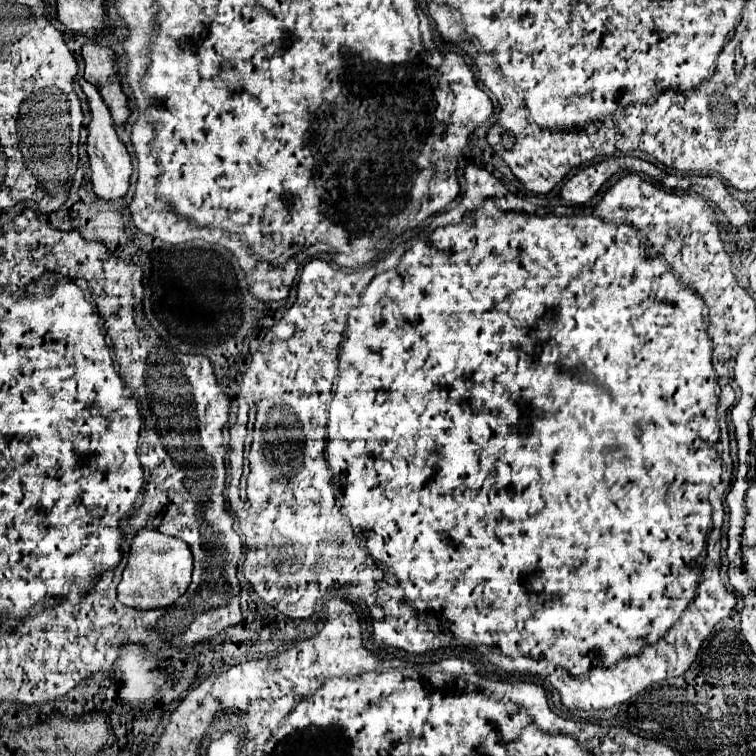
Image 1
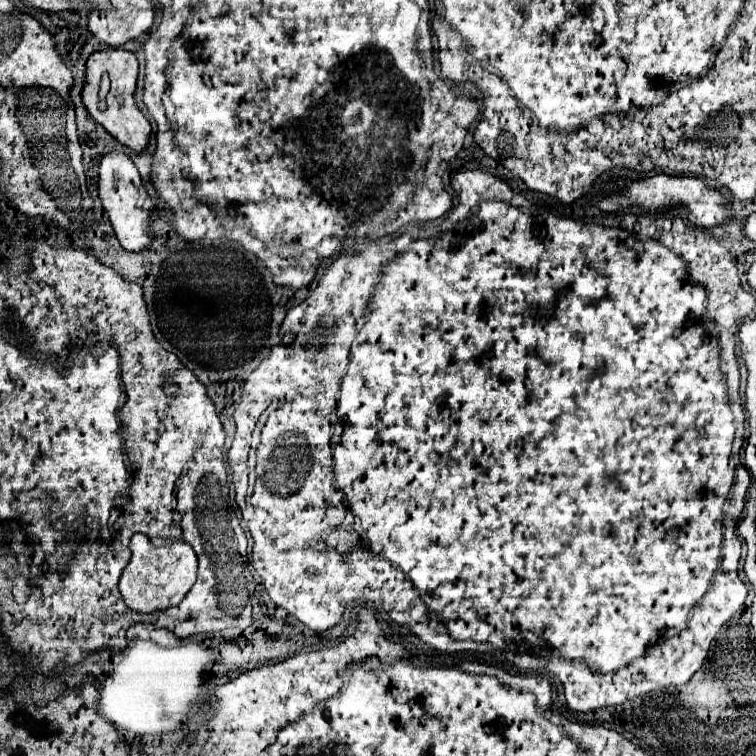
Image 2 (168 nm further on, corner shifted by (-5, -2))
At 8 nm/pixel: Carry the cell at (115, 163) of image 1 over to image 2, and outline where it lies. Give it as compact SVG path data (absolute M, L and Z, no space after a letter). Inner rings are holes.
M110 152L108 156L102 158L98 188L100 188L100 200L110 216L110 222L114 226L114 232L122 248L126 248L128 252L148 250L154 238L150 234L150 220L154 216L154 210L158 210L158 206L148 196L134 162L124 152Z

